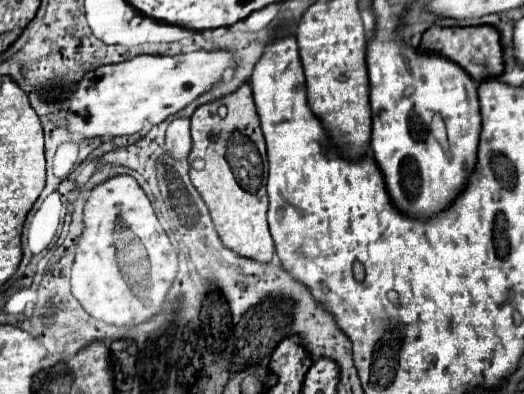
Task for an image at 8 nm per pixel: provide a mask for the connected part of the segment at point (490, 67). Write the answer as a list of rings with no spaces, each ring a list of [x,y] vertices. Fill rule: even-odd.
[[[433,24],[423,34],[421,48],[457,62],[477,82],[485,80],[487,76],[501,76],[505,68],[501,34],[495,26],[489,26],[489,24],[483,24],[483,26],[437,26]]]

